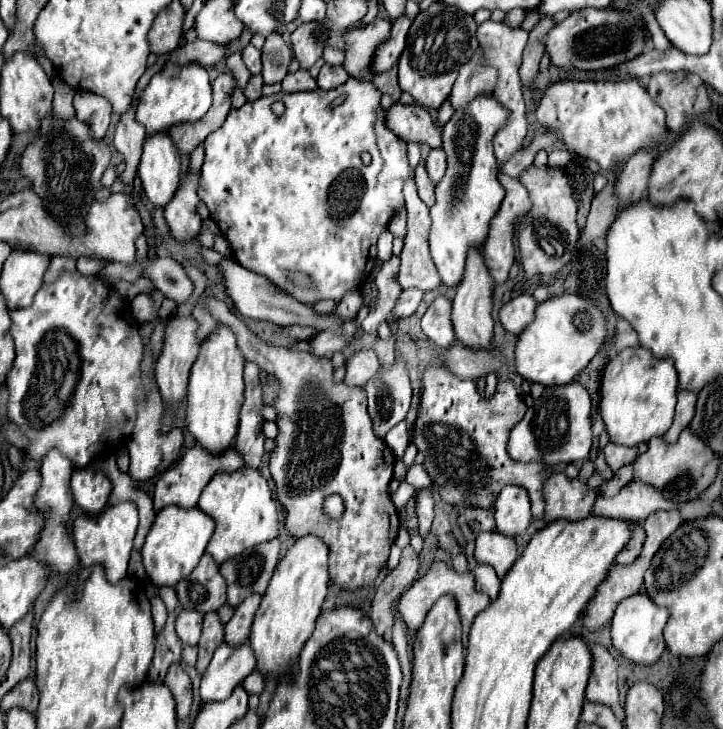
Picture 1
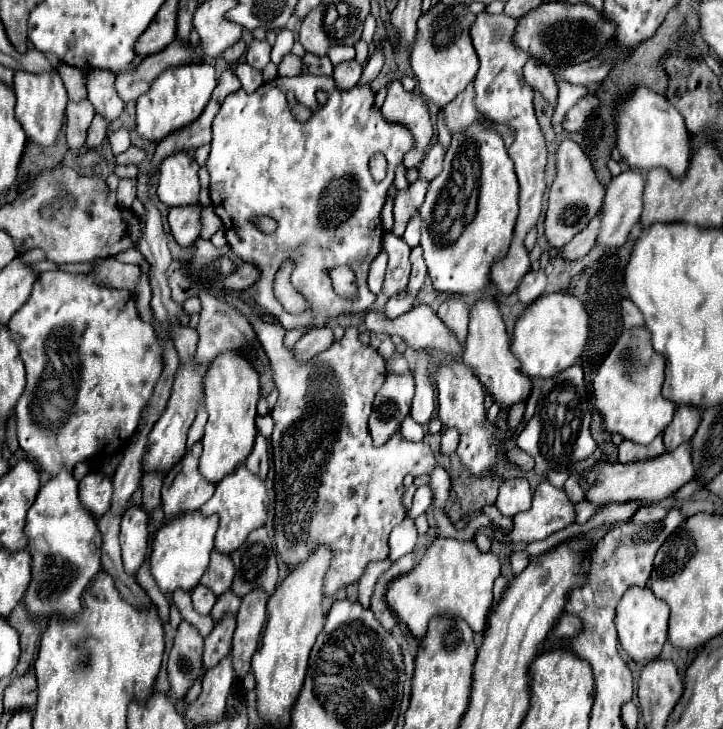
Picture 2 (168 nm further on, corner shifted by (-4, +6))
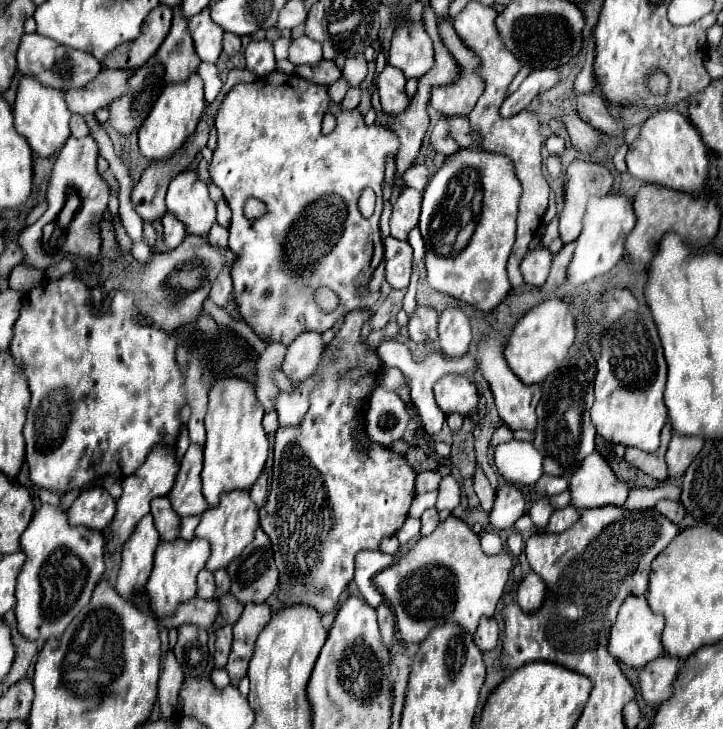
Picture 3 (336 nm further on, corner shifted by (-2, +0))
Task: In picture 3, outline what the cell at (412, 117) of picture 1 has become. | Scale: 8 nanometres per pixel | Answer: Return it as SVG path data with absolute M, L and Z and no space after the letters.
M386 65L382 73L378 75L378 95L380 95L380 105L388 113L400 113L408 107L410 97L404 91L406 77L400 73L400 69Z

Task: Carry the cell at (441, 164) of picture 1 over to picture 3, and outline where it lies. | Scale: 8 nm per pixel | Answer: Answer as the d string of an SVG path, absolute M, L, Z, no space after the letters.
M416 163L410 169L406 169L406 173L402 177L404 177L406 187L418 189L418 191L422 191L428 185L428 179L430 179L428 169L424 165L416 165Z

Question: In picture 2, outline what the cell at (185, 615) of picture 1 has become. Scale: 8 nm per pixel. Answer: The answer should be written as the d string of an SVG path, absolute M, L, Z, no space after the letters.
M194 587L192 589L192 603L194 603L194 609L200 613L200 615L210 615L210 609L214 605L216 597L210 595L210 591L206 591L204 587Z

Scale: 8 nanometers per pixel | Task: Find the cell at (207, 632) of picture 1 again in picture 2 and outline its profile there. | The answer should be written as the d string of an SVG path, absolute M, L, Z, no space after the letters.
M224 615L224 617L214 625L214 631L212 631L212 633L206 637L206 641L204 641L202 661L204 661L204 667L206 667L206 669L214 667L222 657L226 657L226 655L230 653L234 629L236 629L236 619L234 619L234 615Z

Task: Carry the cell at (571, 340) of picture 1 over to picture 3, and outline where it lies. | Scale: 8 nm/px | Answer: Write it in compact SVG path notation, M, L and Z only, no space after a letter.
M548 299L532 307L512 329L512 335L504 347L508 367L524 383L542 383L552 369L558 369L568 359L568 349L576 337L576 309L564 299Z

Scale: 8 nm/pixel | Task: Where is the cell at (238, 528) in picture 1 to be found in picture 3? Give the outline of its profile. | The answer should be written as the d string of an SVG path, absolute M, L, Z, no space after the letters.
M248 491L228 493L220 499L220 505L216 509L206 509L200 525L196 527L196 537L202 537L210 543L210 557L206 561L206 569L212 573L218 569L226 569L232 563L232 559L236 559L254 541L256 529L258 529L258 509L250 499Z

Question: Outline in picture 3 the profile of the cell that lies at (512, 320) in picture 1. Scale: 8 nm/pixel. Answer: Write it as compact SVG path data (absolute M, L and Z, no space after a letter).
M540 241L536 249L530 249L520 265L522 269L522 275L524 275L524 281L530 283L530 285L544 285L546 277L548 277L548 271L550 271L550 263L552 263L552 253L550 249Z

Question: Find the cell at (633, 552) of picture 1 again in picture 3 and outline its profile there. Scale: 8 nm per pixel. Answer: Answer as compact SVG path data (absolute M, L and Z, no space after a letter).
M658 501L656 511L660 511L664 517L668 517L672 523L680 523L686 515L686 509L680 501Z

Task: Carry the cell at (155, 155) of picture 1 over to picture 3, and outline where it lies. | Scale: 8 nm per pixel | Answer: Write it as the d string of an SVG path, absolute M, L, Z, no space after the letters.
M192 169L174 177L168 187L166 205L192 235L208 237L210 227L216 223L216 205L208 197L208 185Z

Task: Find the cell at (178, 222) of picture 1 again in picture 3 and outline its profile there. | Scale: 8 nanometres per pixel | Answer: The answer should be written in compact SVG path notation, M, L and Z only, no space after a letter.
M166 213L162 217L162 225L164 225L164 243L168 245L168 249L178 247L180 241L184 241L186 237L186 227L172 213Z

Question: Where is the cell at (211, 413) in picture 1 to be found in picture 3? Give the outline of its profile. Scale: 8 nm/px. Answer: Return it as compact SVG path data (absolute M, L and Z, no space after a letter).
M220 379L210 389L210 403L206 413L206 447L204 447L204 497L208 507L220 503L220 495L236 489L252 489L268 459L268 435L262 427L264 409L256 401L254 389L244 379Z

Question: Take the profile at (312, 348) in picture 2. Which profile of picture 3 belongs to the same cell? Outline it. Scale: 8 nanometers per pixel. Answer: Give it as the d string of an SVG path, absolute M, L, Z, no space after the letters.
M320 333L298 335L296 341L288 347L288 353L282 365L284 375L296 383L302 383L306 377L310 377L318 369L322 349L324 349L324 341Z

